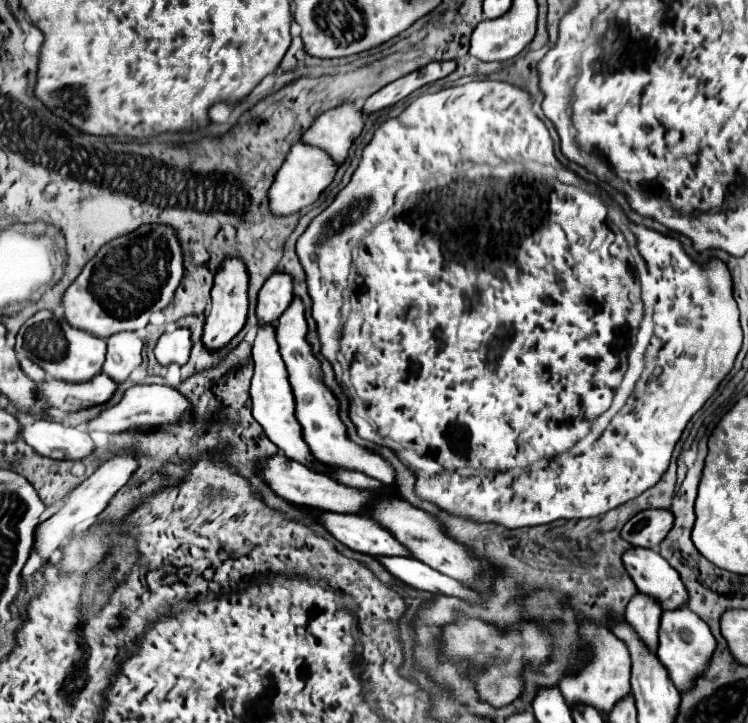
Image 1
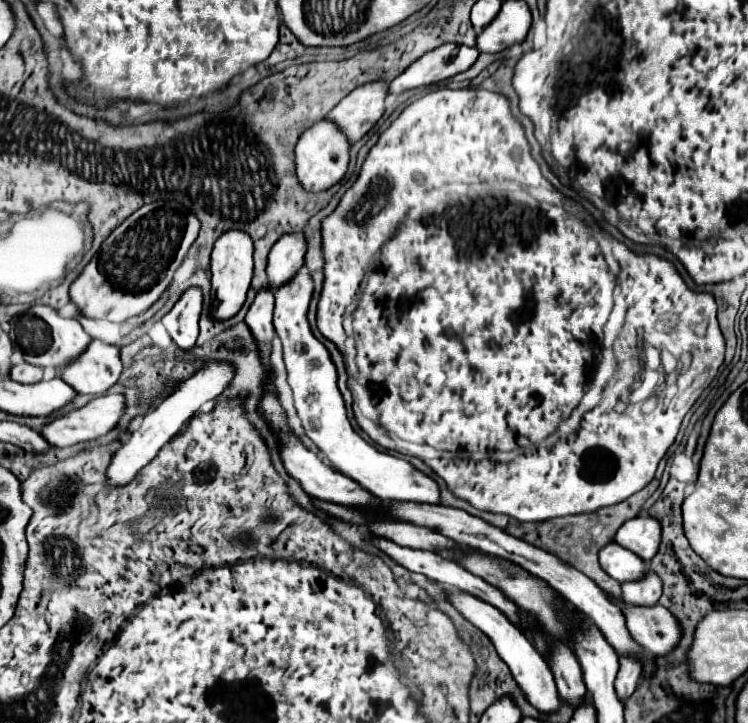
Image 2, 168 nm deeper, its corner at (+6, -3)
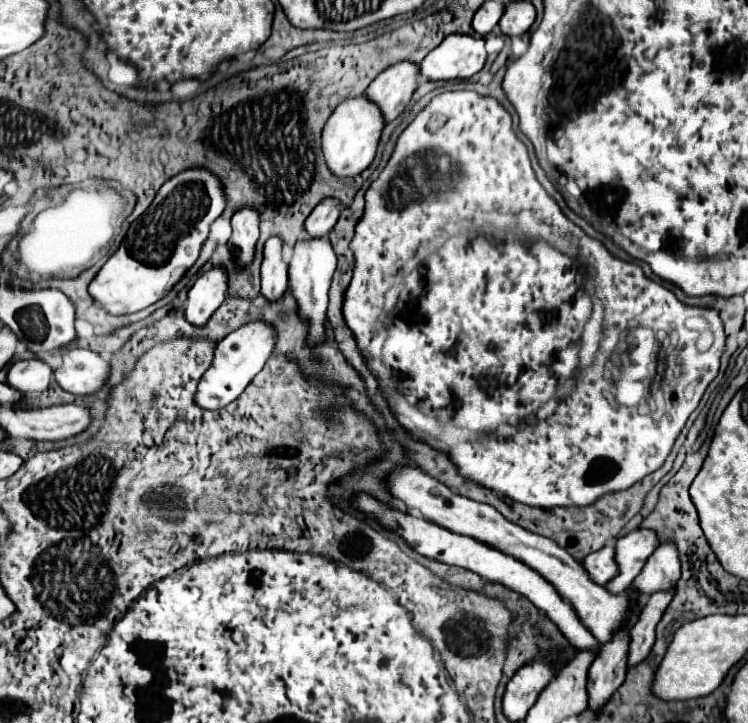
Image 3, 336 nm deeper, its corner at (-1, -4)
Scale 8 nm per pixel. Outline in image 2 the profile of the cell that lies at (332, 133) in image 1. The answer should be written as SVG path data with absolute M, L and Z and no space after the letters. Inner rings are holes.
M371 81L349 93L329 115L351 143L359 141L383 115L385 99L389 95L387 81Z

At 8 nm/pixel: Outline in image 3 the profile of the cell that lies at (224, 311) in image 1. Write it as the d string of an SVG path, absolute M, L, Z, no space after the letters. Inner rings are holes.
M244 208L244 212L236 212L236 216L232 216L232 230L234 232L228 246L240 250L240 262L244 266L252 264L256 242L260 238L256 212L248 212L248 208Z

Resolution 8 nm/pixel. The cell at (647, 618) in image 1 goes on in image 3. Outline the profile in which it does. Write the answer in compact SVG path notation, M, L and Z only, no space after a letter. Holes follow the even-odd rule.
M662 542L656 552L648 558L640 576L632 582L636 592L642 598L648 598L654 592L668 592L676 586L680 578L680 560L674 544Z

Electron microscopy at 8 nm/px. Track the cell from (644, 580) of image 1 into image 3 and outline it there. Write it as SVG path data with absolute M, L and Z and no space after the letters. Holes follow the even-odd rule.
M608 544L600 552L592 552L584 558L584 566L588 572L592 572L592 578L598 584L608 584L608 580L616 578L618 574L618 562L614 558L614 546Z

